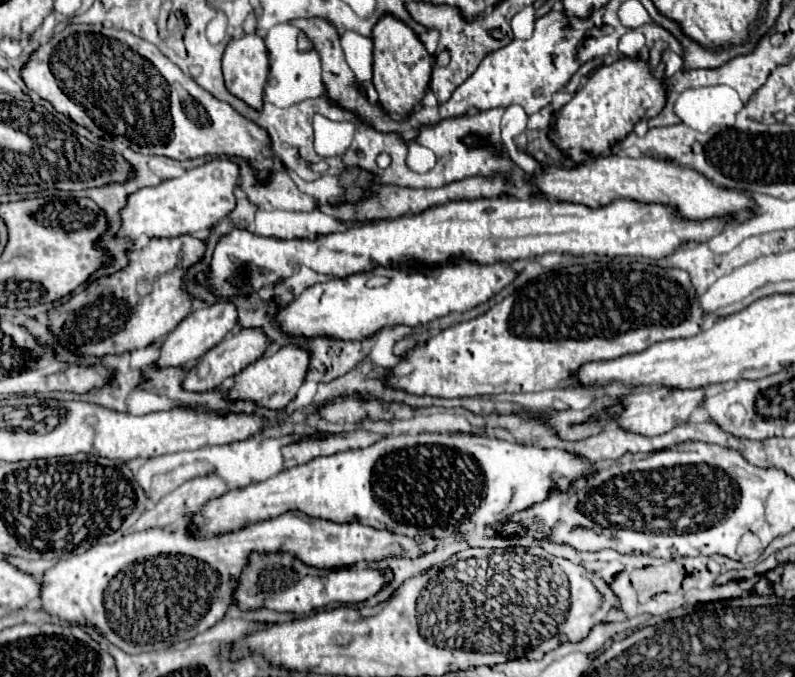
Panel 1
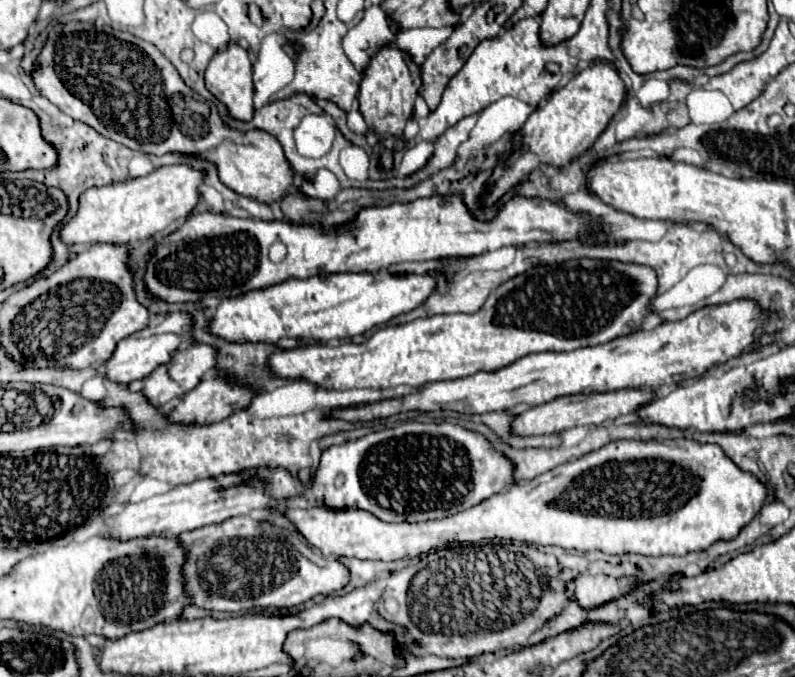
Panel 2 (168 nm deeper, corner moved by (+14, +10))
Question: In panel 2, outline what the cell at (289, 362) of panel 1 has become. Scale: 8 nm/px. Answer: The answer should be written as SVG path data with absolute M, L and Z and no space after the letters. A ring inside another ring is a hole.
M212 374L210 378L206 378L204 382L200 382L194 390L190 390L180 402L176 408L170 410L168 414L168 420L172 424L198 424L198 426L204 426L204 424L214 424L214 422L220 422L224 420L226 416L230 416L232 412L236 412L238 408L246 408L248 402L254 398L254 392L244 388L244 386L238 386L238 384L228 384L224 376L218 376L218 374Z

